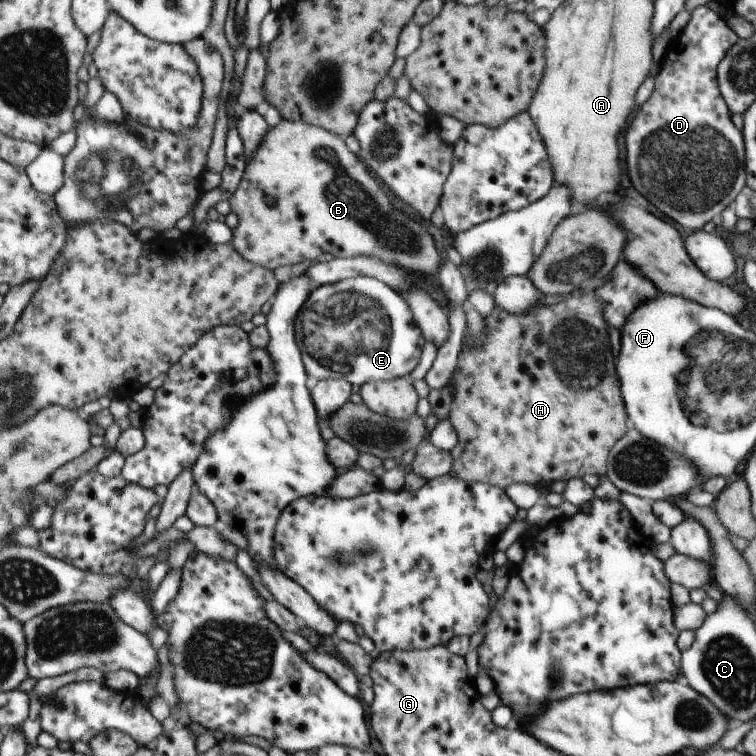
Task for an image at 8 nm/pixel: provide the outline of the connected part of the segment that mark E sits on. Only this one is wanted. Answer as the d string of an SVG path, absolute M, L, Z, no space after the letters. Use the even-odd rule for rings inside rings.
M362 276L321 285L319 288L312 291L308 299L302 304L301 312L298 312L297 338L298 345L304 353L304 364L305 369L308 370L308 376L316 378L318 381L327 380L330 379L331 371L334 371L344 374L348 377L350 382L353 384L358 383L359 385L366 384L370 381L392 381L399 377L408 378L412 370L418 365L422 347L425 343L425 336L421 332L420 326L413 320L413 314L410 313L409 306L405 302L405 298L402 294L397 293L396 290L392 289L384 282L379 282L376 278Z

